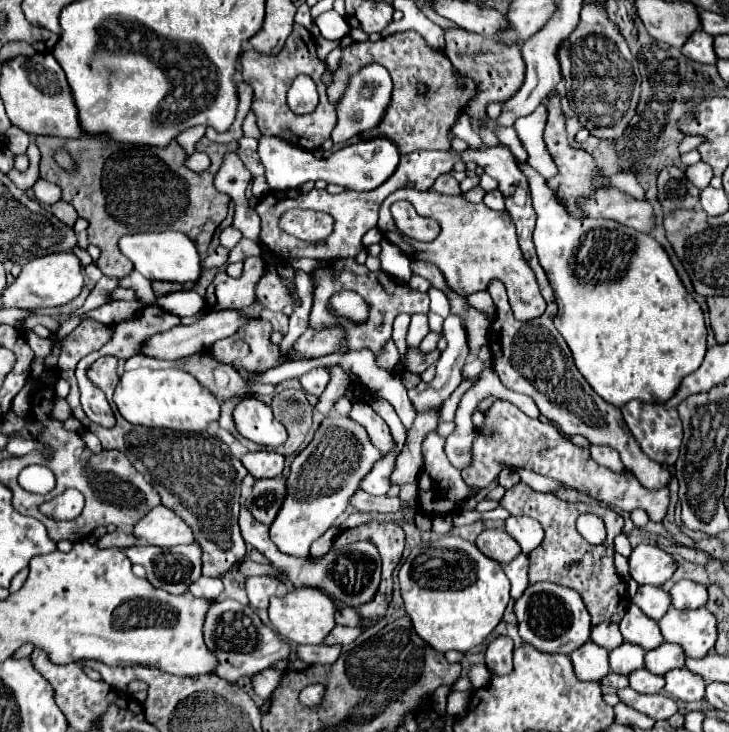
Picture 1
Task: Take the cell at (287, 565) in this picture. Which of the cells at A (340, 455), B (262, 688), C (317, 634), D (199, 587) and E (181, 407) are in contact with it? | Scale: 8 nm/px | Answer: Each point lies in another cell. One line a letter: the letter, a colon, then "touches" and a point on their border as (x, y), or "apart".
A: touches (280, 550)
B: apart
C: touches (318, 589)
D: apart
E: apart

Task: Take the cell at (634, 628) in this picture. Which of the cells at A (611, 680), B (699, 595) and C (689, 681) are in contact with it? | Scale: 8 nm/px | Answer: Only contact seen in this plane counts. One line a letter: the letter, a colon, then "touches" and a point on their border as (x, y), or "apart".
A: apart
B: apart
C: apart

